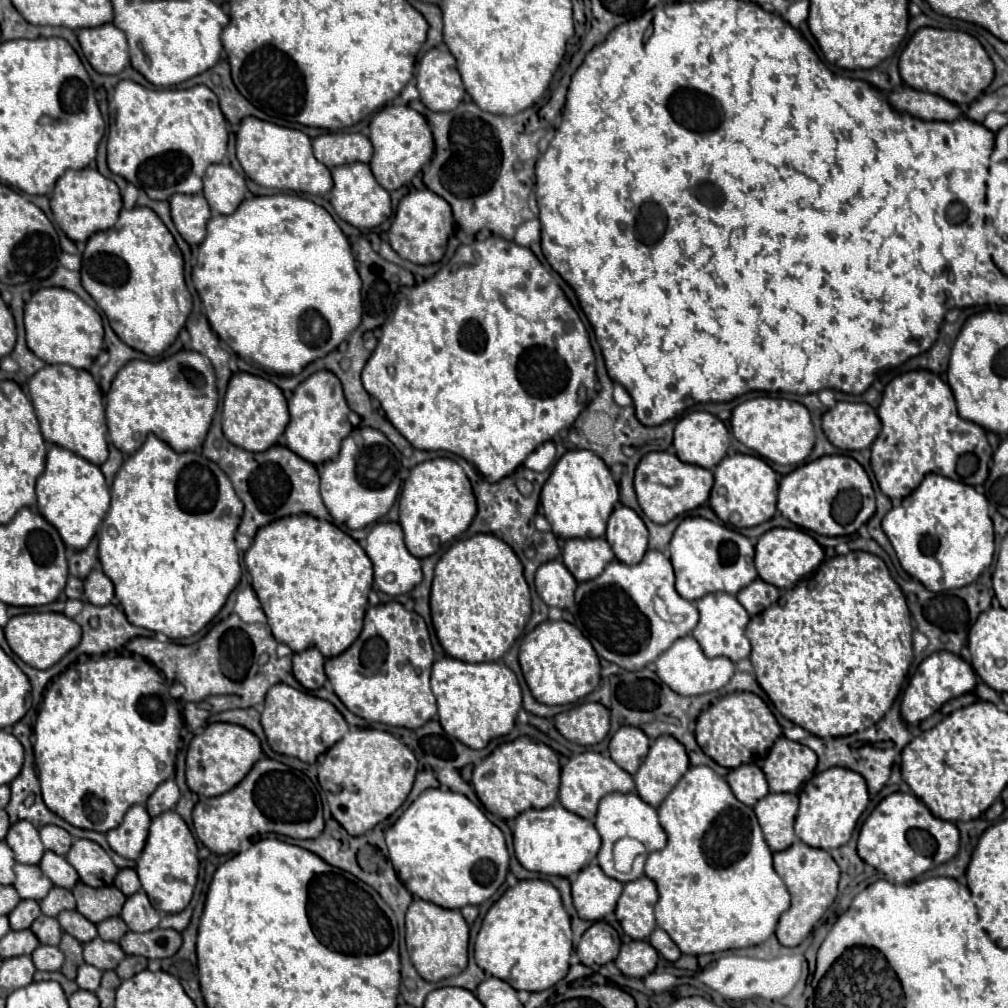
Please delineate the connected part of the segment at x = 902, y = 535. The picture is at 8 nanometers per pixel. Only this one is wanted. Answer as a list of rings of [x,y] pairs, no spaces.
[[[927,474],[917,490],[885,514],[881,526],[903,570],[933,592],[967,586],[993,562],[995,533],[987,498],[973,486],[939,474]]]

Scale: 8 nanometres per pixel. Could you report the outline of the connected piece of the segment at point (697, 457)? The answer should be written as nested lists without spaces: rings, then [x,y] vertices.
[[[689,412],[675,426],[673,448],[681,462],[711,470],[727,454],[727,446],[729,430],[709,412]]]

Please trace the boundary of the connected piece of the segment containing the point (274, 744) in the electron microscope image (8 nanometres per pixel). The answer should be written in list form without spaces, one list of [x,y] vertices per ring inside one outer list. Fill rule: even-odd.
[[[283,682],[275,684],[267,692],[263,702],[261,722],[263,722],[265,736],[269,740],[269,746],[275,752],[285,756],[295,756],[307,764],[313,764],[319,754],[331,748],[347,732],[345,718],[331,702],[317,698],[313,694],[307,694],[303,690],[295,690]]]

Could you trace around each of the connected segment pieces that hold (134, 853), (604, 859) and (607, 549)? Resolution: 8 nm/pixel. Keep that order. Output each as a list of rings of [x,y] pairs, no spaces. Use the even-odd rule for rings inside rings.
[[[143,804],[131,806],[123,822],[117,828],[107,832],[107,842],[111,850],[115,850],[123,858],[137,860],[147,840],[149,822],[151,822],[151,816],[147,814]]]
[[[613,792],[613,794],[607,794],[607,796],[599,802],[599,810],[597,810],[597,816],[593,818],[593,822],[595,822],[595,828],[597,828],[597,832],[601,834],[601,842],[603,842],[603,844],[601,844],[601,850],[599,850],[599,854],[597,854],[599,866],[603,868],[603,872],[605,872],[607,876],[611,876],[611,878],[615,878],[615,880],[619,880],[619,882],[631,882],[631,880],[643,876],[643,864],[645,864],[645,860],[635,860],[633,870],[627,872],[627,874],[617,872],[617,870],[613,868],[613,844],[615,844],[617,840],[621,840],[621,838],[625,838],[625,836],[635,838],[635,840],[639,840],[641,844],[645,844],[647,854],[649,854],[649,852],[655,852],[655,850],[661,850],[661,848],[665,848],[665,844],[667,844],[667,834],[665,834],[665,830],[661,828],[661,824],[659,824],[659,820],[657,820],[657,810],[655,810],[651,804],[643,802],[637,792],[627,792],[627,794],[623,794],[623,792]]]
[[[569,538],[563,546],[563,564],[577,582],[597,578],[603,568],[615,560],[615,554],[605,538]]]

